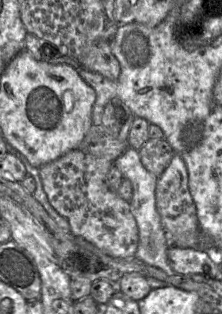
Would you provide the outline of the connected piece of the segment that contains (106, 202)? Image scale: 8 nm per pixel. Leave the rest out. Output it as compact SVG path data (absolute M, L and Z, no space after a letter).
M79 149L39 168L43 188L53 208L70 224L70 232L115 258L132 258L139 244L139 230L130 202L108 189L106 177L113 161Z

